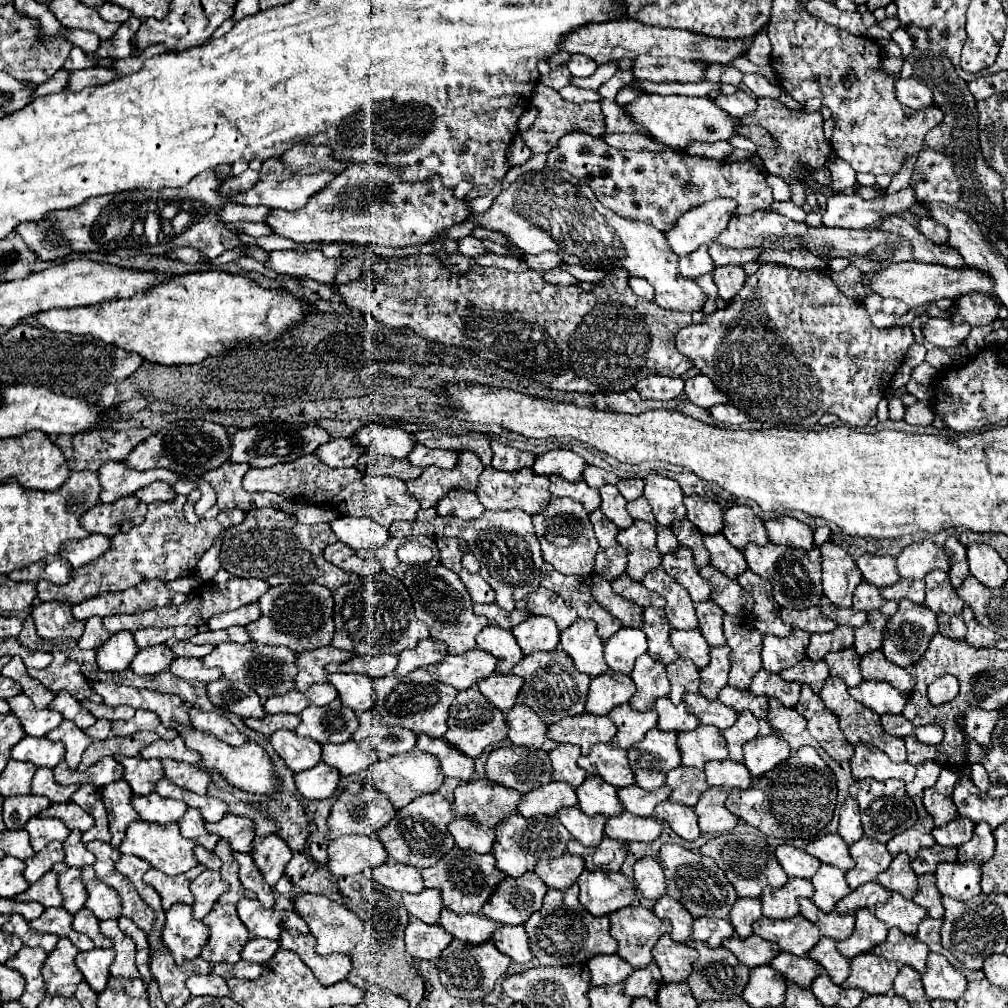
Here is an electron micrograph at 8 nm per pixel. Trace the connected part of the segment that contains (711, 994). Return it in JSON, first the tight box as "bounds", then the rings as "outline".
{"bounds":[687,940,749,1002],"outline":[[[689,940],[689,946],[693,946],[697,952],[699,952],[699,958],[697,958],[697,964],[687,980],[693,996],[699,1000],[699,1002],[705,1002],[705,1000],[729,1000],[729,998],[737,998],[743,994],[743,988],[749,980],[749,968],[745,964],[741,964],[737,960],[737,956],[733,952],[729,952],[727,948],[715,948],[711,950],[705,942],[695,942],[695,940]]]}

